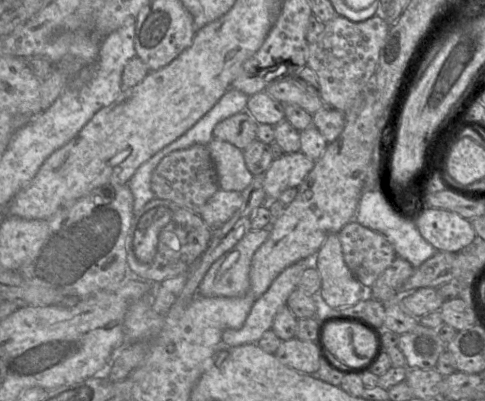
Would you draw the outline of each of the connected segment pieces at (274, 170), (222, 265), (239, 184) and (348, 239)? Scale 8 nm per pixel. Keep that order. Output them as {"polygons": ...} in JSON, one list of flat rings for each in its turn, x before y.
{"polygons":[[[301,151,286,153,272,161,264,173,263,187,268,200,278,200,286,189,297,187,313,169,315,161]],[[269,228,250,230,208,269,212,296,241,297,250,288,250,267,257,249,269,236]],[[215,138,207,148,215,165,219,189,242,192,252,182,254,175,247,169,241,149]],[[355,220,345,225,338,236,347,266,366,290,372,287,397,257,385,235]]]}

